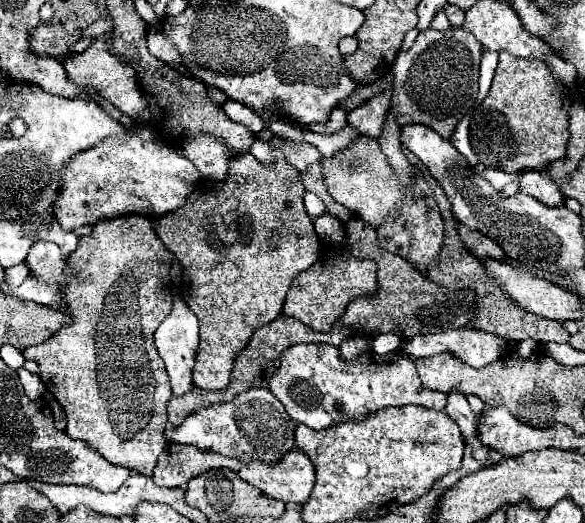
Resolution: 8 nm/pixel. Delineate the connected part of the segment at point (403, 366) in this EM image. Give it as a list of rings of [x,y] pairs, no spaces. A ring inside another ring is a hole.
[[[293,345],[281,353],[281,367],[269,383],[271,393],[283,403],[289,417],[315,431],[343,421],[365,419],[369,413],[389,405],[401,407],[411,403],[435,411],[443,411],[447,405],[443,393],[423,387],[413,361],[401,349],[383,357],[363,353],[355,361],[343,361],[339,359],[339,349],[331,345]]]

